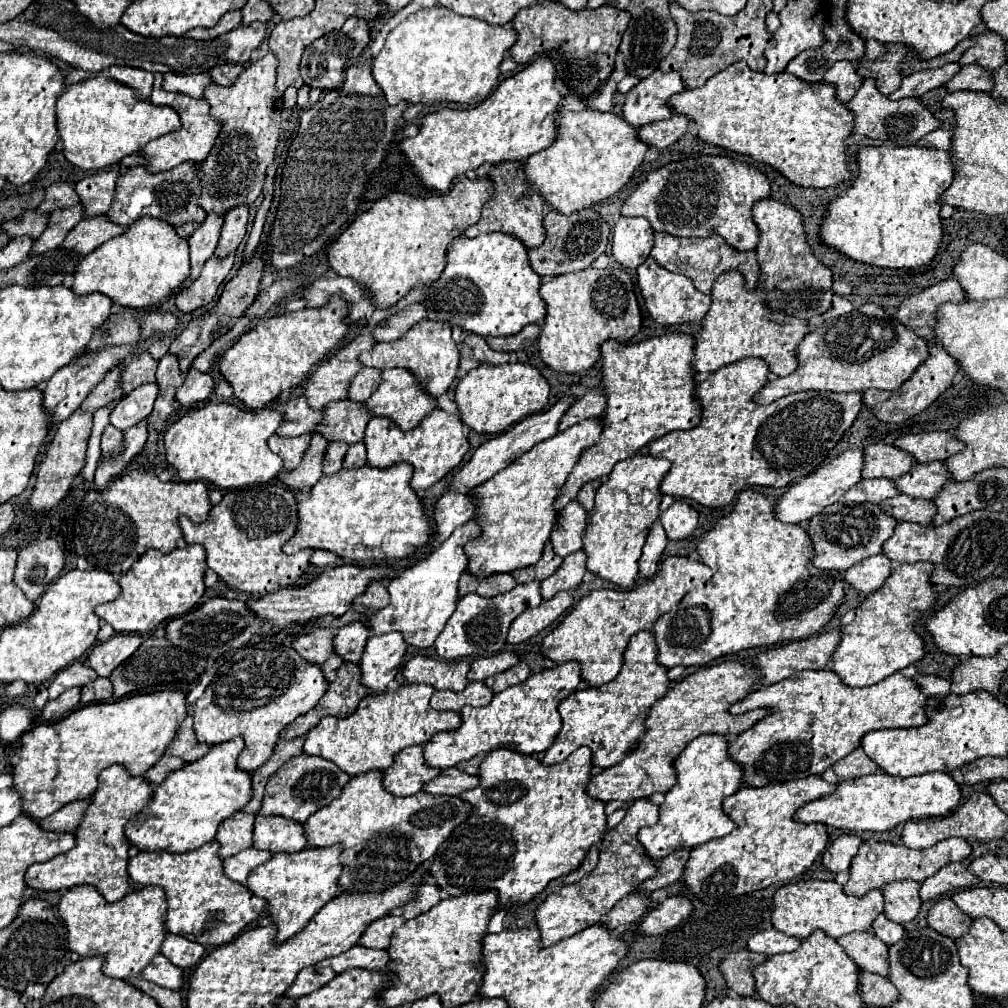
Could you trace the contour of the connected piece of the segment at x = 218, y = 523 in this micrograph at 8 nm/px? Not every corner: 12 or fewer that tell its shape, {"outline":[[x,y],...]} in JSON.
{"outline":[[268,483],[226,491],[204,523],[180,517],[232,589],[288,587],[310,557],[282,545],[298,501]]}

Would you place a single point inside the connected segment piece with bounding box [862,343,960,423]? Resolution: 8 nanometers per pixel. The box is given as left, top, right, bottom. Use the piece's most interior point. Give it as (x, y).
(936, 373)

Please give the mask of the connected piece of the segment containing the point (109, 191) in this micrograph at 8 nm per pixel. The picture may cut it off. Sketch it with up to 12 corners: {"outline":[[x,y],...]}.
{"outline":[[104,169],[76,183],[84,217],[102,215],[116,195],[118,171]]}

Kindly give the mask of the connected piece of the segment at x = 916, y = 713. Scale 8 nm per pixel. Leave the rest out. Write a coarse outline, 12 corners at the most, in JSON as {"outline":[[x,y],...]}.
{"outline":[[830,669],[760,687],[732,713],[750,787],[822,775],[868,731],[924,725],[918,681],[850,687]]}

